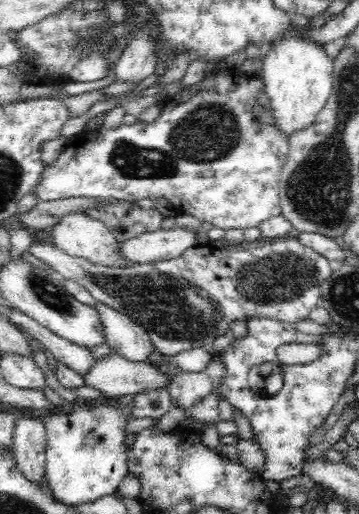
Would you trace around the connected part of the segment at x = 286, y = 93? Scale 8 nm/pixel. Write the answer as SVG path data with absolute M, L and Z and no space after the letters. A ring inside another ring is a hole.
M287 34L272 43L262 59L261 75L277 132L285 134L289 139L307 126L314 127L314 119L333 91L333 69L334 62L331 62L324 48L311 40Z

